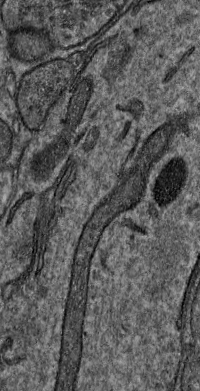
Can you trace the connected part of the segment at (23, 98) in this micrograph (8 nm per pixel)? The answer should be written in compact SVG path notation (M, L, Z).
M58 59L25 74L17 93L17 107L28 129L37 131L49 109L72 81L74 67L67 59Z

